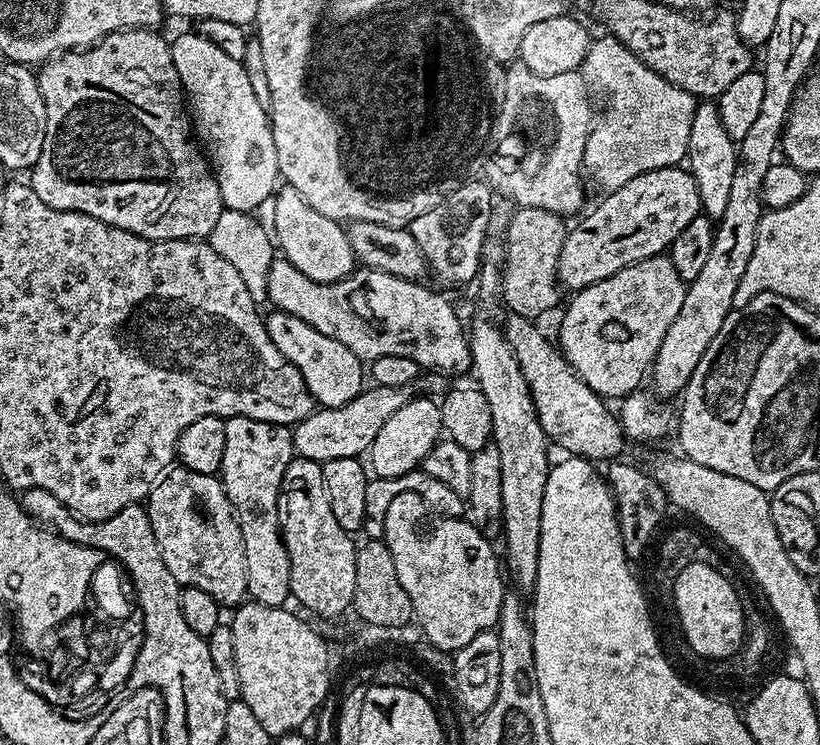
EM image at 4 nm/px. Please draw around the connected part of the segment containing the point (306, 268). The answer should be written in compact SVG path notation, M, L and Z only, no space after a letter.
M284 186L275 193L274 240L282 251L283 259L302 270L306 278L323 284L333 284L346 278L357 267L358 261L350 246L345 225L334 218L326 218L298 190Z

